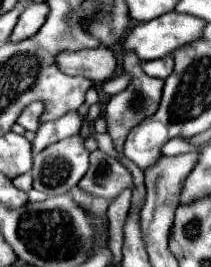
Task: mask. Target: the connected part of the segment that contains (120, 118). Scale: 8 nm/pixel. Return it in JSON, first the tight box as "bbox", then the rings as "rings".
{"bbox":[104,52,164,152],"rings":[[[124,52],[122,54],[122,64],[124,64],[124,72],[130,76],[130,84],[126,90],[110,96],[108,104],[106,104],[106,110],[104,110],[104,116],[106,116],[106,124],[108,124],[108,134],[112,136],[114,140],[114,146],[118,152],[122,152],[122,146],[124,146],[124,138],[128,136],[128,132],[138,126],[142,120],[146,120],[148,116],[152,116],[156,110],[158,110],[158,104],[160,104],[160,96],[162,96],[162,86],[164,86],[164,80],[158,80],[158,78],[150,78],[146,76],[142,70],[140,70],[140,62],[136,60],[136,54],[132,52]]]}

